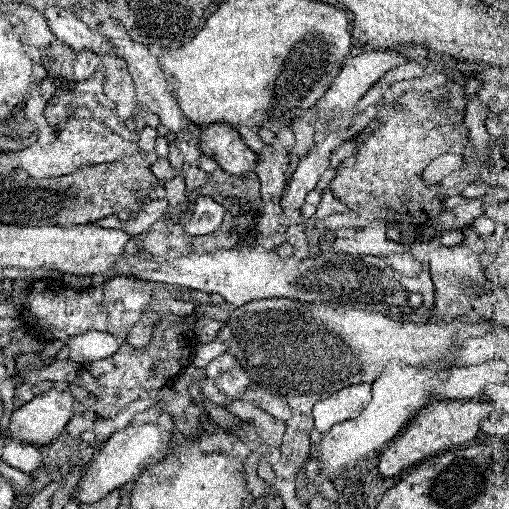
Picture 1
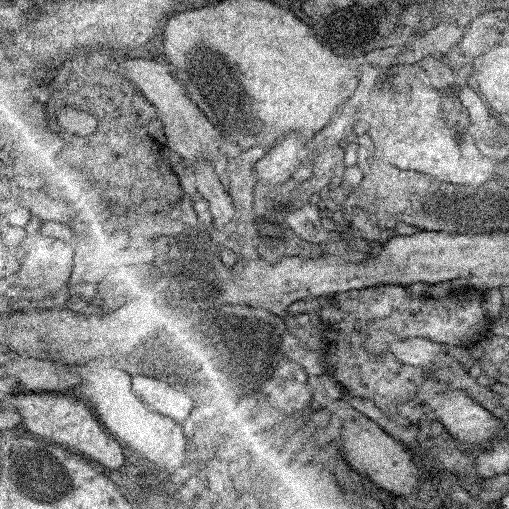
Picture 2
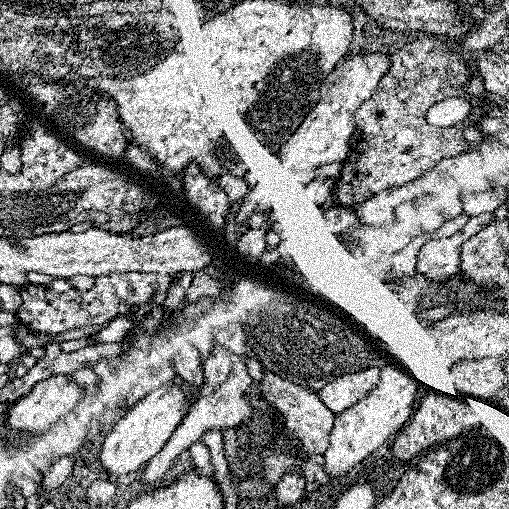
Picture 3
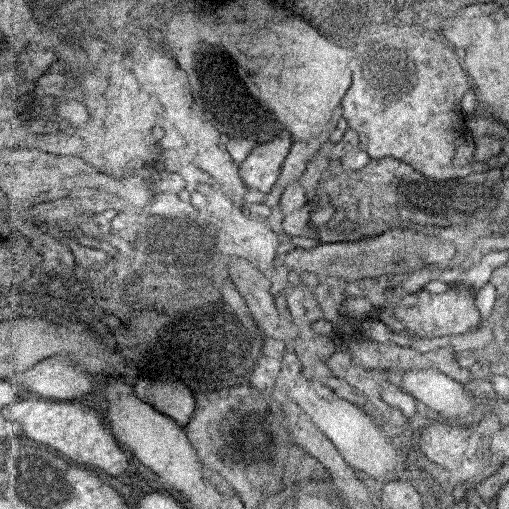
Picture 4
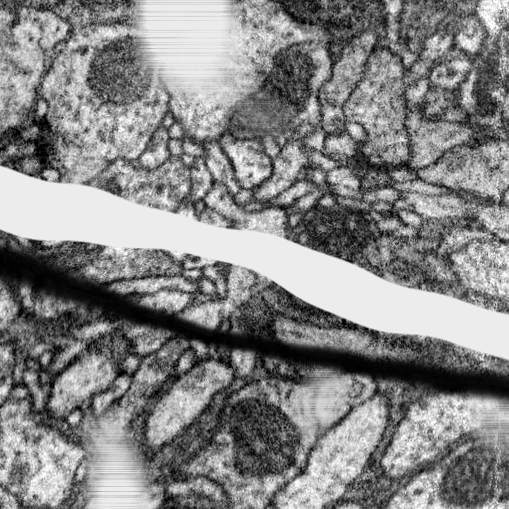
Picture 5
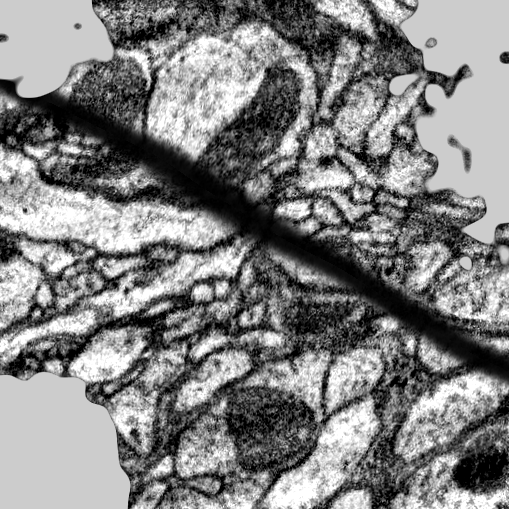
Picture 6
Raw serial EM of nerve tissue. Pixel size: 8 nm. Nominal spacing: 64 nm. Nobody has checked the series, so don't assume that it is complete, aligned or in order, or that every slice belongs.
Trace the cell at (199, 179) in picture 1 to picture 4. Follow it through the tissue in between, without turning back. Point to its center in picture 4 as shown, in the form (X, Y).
(292, 198)

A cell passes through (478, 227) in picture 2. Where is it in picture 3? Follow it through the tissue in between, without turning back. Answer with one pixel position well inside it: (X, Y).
(123, 197)

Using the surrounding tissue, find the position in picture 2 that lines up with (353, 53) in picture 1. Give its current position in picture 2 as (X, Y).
(160, 60)

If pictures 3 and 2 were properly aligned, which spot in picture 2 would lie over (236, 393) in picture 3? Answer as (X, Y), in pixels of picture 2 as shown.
(281, 416)

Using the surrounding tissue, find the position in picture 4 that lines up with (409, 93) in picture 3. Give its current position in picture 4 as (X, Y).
(106, 91)

